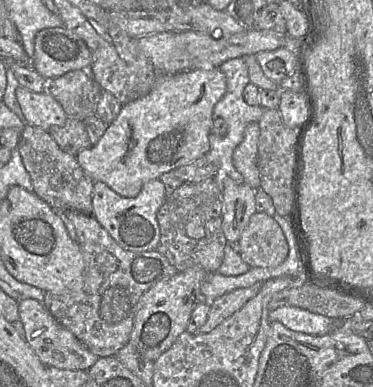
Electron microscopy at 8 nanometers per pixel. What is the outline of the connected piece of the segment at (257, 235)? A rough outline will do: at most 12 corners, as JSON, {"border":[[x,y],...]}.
{"border":[[255,212],[238,240],[251,267],[275,268],[289,245],[273,217]]}

